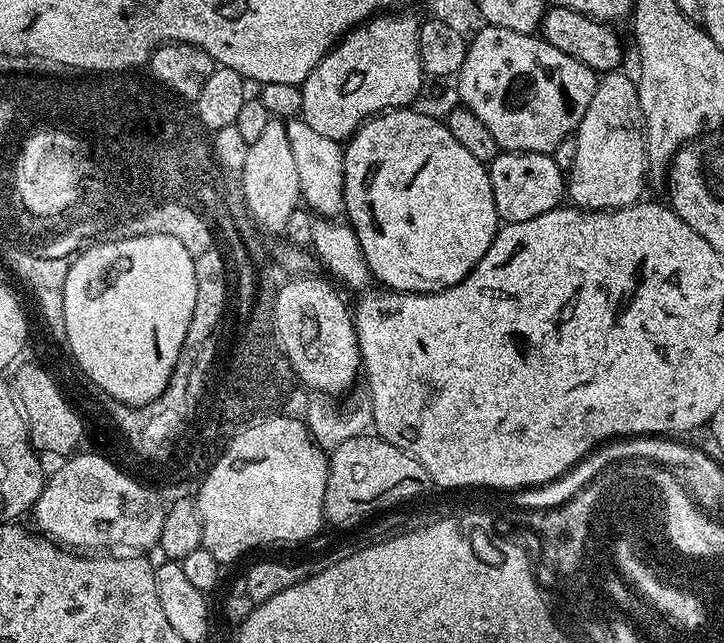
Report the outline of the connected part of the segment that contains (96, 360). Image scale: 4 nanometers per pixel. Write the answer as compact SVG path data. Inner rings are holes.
M146 233L145 236L115 238L111 243L96 243L82 251L66 274L64 286L64 306L66 322L66 348L72 351L76 364L88 375L87 379L100 388L105 397L112 397L119 403L131 406L145 406L159 398L170 382L172 371L178 362L186 334L191 326L191 315L195 306L195 264L196 261L186 247L178 242L177 238L166 234Z

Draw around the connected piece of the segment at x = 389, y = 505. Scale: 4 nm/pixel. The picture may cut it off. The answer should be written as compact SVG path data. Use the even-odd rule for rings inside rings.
M361 434L342 442L338 447L331 449L327 461L328 477L324 495L324 518L329 525L337 524L340 528L348 528L351 524L360 524L367 516L372 518L377 514L387 513L400 506L403 500L412 500L430 488L428 472L413 456L398 450L398 446L381 440L375 434Z

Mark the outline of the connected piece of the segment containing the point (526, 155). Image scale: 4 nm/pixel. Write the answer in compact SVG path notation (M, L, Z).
M499 151L487 165L490 190L494 194L496 215L504 224L527 222L561 207L566 196L566 172L556 164L555 155L547 152Z

